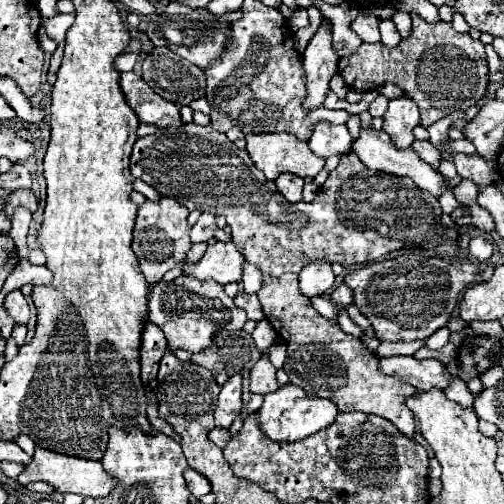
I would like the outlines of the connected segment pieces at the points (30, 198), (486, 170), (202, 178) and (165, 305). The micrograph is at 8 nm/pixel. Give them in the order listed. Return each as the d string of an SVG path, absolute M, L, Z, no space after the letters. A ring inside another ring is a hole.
M28 188L28 190L14 190L6 198L6 208L4 208L6 216L12 216L12 212L14 212L16 206L26 206L30 212L34 212L38 208L38 200L36 200L32 188Z
M446 150L440 154L444 160L452 160L456 164L458 176L470 178L478 188L484 188L484 184L490 184L498 178L498 162L484 160L478 154L452 154Z
M184 124L180 128L160 128L146 138L138 138L130 158L132 176L150 184L162 196L172 196L190 212L200 210L208 214L224 214L228 226L232 228L232 242L244 252L250 264L260 266L266 276L280 276L286 272L300 274L300 270L314 262L326 260L330 264L338 262L344 268L364 266L378 258L388 256L400 248L430 248L434 256L458 256L460 242L446 236L442 224L442 208L438 198L428 192L420 192L410 178L392 176L386 172L368 170L356 154L344 154L338 166L328 174L324 188L318 190L312 202L290 204L278 192L276 184L266 180L266 176L254 166L246 150L240 150L226 138L226 134L208 126Z
M180 276L172 282L158 282L152 286L148 296L150 314L148 320L156 324L168 342L168 352L188 350L188 352L202 352L210 346L212 338L220 330L236 332L242 330L246 312L240 310L232 298L226 296L224 286L216 284L216 280L196 280L190 276Z

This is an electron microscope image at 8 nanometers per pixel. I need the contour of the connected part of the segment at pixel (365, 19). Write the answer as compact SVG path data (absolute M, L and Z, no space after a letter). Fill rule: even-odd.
M358 16L352 22L352 30L364 40L364 42L380 42L380 32L378 32L378 18L376 16Z

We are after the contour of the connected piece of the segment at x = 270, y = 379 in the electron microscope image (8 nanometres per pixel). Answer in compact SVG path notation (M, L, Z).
M264 354L254 364L254 368L250 370L250 392L254 392L254 394L270 394L270 392L276 392L278 386L280 384L276 380L276 368L268 360L268 356Z

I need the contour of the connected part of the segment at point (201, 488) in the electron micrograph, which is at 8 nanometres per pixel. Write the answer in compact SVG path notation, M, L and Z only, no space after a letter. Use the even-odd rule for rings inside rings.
M194 468L184 470L184 480L188 484L188 490L192 492L192 500L200 500L204 494L210 492L210 482L204 474L196 472Z

